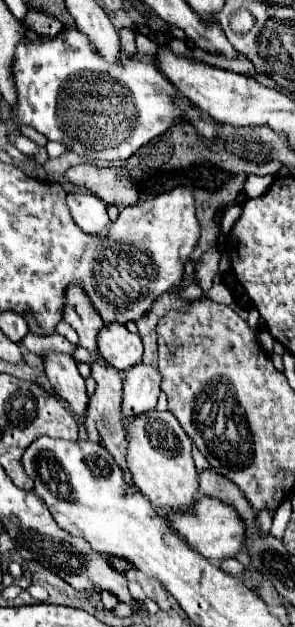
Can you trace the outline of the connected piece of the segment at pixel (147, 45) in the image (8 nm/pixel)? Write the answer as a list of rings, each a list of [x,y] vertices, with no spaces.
[[[136,34],[136,46],[138,46],[138,52],[140,52],[140,54],[144,54],[150,62],[154,60],[154,58],[152,58],[152,54],[154,54],[154,50],[156,50],[156,46],[158,46],[156,42],[152,42],[152,40],[150,40],[150,38],[146,38],[144,34]]]

